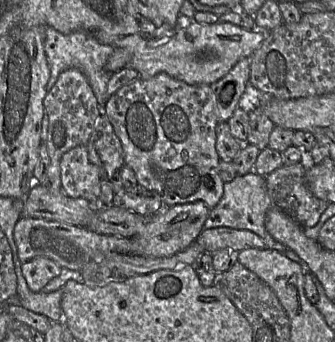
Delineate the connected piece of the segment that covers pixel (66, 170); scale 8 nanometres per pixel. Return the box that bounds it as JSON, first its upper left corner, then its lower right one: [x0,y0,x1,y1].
[60,145,101,205]

